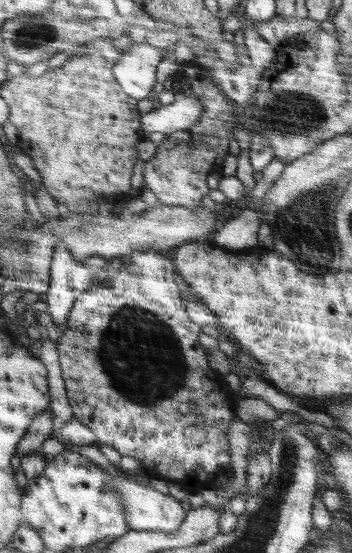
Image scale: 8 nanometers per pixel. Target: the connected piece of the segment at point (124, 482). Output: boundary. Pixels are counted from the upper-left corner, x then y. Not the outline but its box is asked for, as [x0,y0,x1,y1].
[112,475,188,532]

